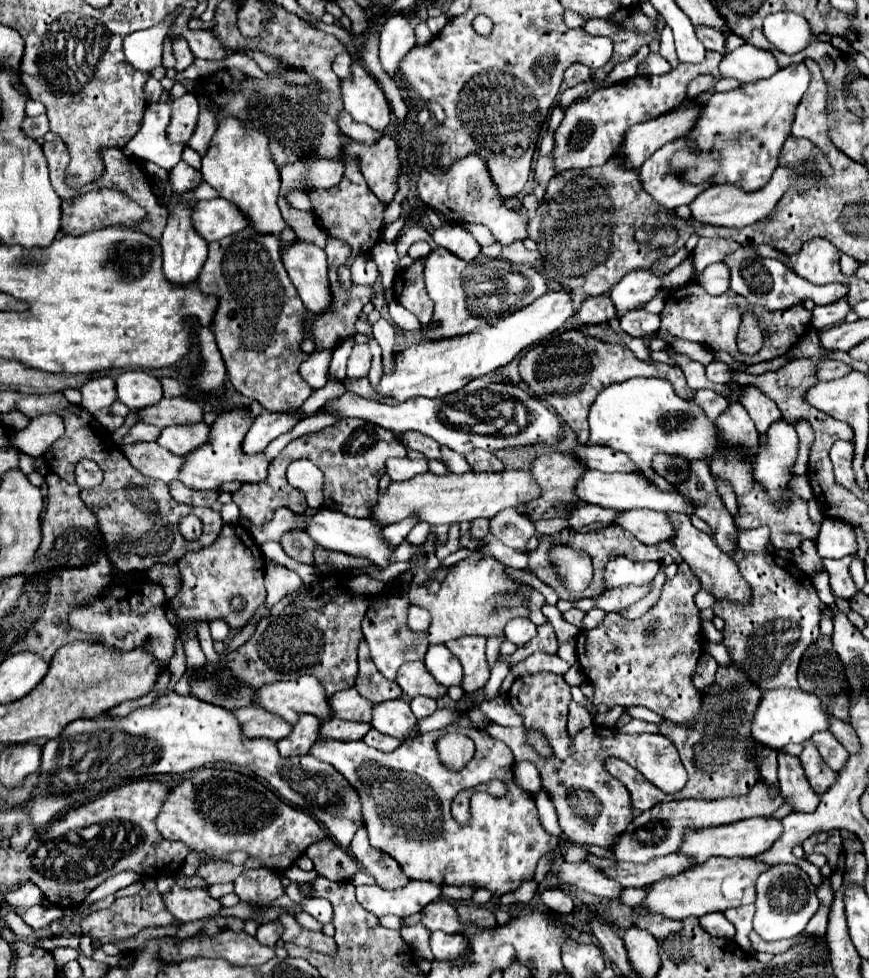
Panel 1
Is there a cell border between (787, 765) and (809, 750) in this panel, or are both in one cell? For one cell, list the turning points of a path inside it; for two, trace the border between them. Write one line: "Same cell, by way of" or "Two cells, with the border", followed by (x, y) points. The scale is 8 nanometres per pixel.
Two cells, with the border (799, 757), (802, 768), (804, 769), (806, 778), (808, 779), (810, 786), (814, 789), (814, 792), (817, 795), (820, 795)

